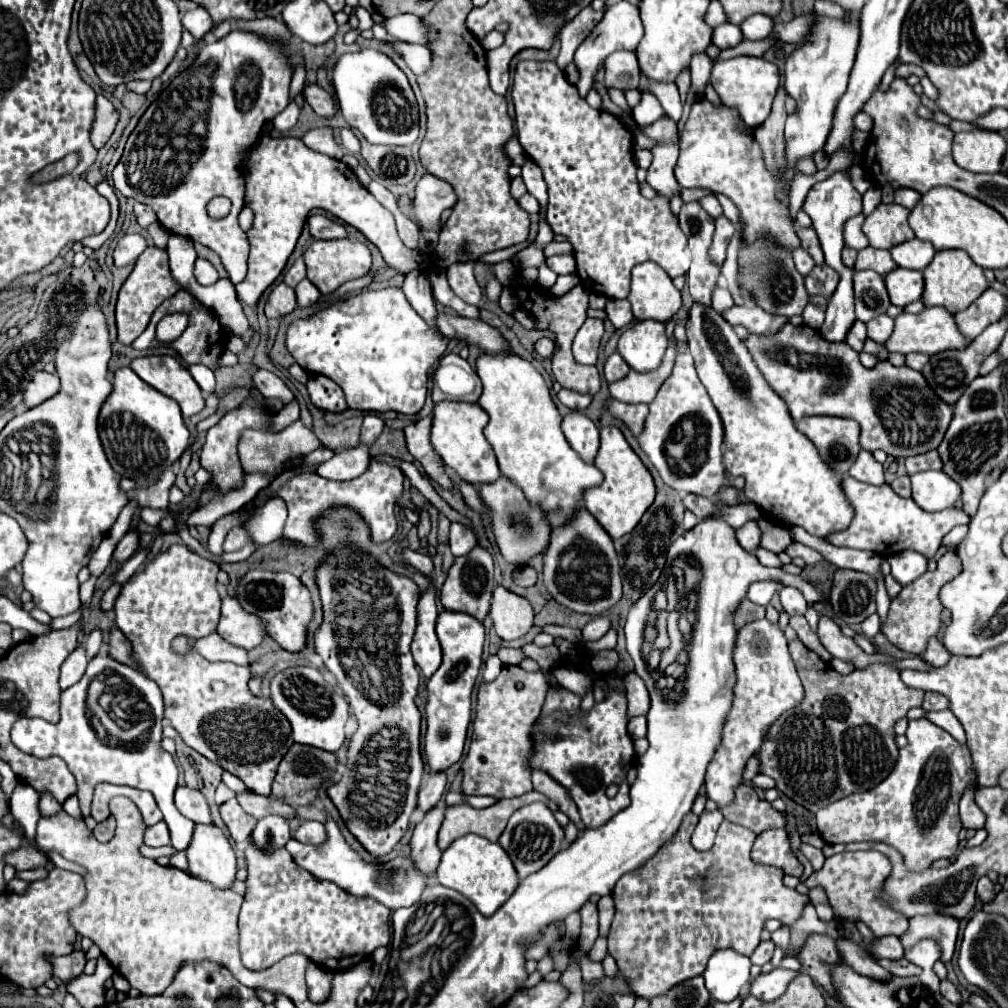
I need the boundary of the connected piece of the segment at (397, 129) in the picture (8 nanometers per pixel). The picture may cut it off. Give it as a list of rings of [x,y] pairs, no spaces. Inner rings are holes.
[[[362,49],[344,53],[332,67],[332,83],[342,115],[366,141],[378,145],[412,145],[418,139],[418,103],[404,71],[382,51]]]

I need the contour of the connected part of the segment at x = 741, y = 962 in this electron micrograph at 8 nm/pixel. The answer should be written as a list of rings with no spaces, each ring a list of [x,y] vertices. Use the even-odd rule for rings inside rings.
[[[720,949],[708,961],[706,971],[702,973],[706,989],[712,999],[734,1001],[740,989],[750,981],[750,959],[732,949]]]

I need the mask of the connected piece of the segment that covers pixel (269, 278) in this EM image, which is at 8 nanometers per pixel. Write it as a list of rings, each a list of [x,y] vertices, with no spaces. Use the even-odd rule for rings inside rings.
[[[260,135],[250,151],[244,175],[246,205],[254,211],[254,225],[246,232],[250,245],[248,275],[242,283],[236,285],[240,303],[254,307],[260,295],[276,281],[294,251],[306,217],[316,207],[356,227],[368,241],[372,241],[382,251],[382,257],[388,267],[404,275],[414,269],[422,269],[424,255],[420,251],[408,249],[400,241],[394,215],[382,203],[378,203],[368,189],[360,185],[352,169],[348,165],[342,165],[342,161],[338,159],[308,149],[302,139],[274,139],[270,135]]]

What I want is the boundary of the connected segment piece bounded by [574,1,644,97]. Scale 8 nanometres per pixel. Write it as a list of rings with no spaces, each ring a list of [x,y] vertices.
[[[620,1],[620,3],[616,3],[614,7],[610,7],[610,9],[604,13],[602,21],[592,29],[592,33],[580,43],[580,47],[578,47],[576,53],[574,53],[574,65],[576,65],[578,73],[580,73],[580,79],[578,79],[578,83],[576,83],[578,93],[580,93],[582,97],[586,97],[586,93],[590,91],[590,87],[592,87],[594,81],[596,81],[598,69],[604,65],[604,61],[606,61],[606,57],[608,57],[610,53],[620,51],[620,49],[630,49],[630,51],[634,51],[634,49],[638,47],[638,43],[640,43],[642,37],[644,37],[644,29],[642,29],[642,21],[640,21],[640,15],[638,15],[638,7],[630,5],[628,1]]]

